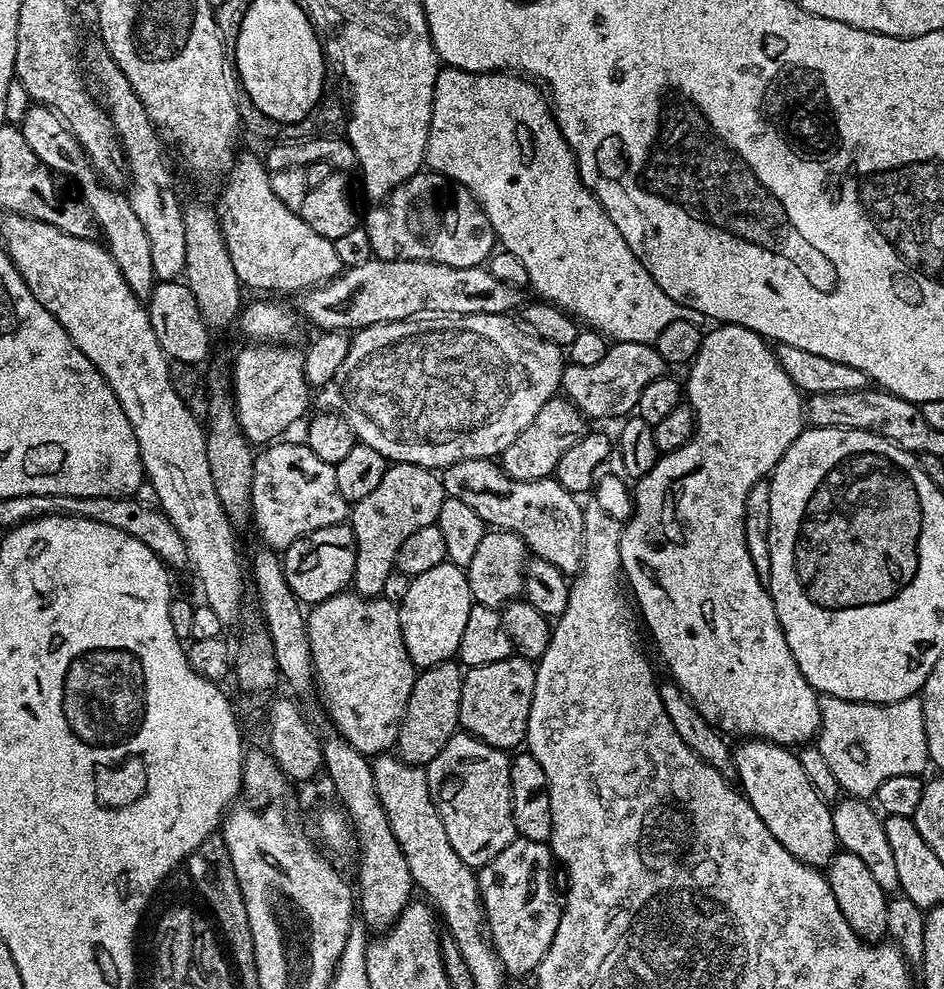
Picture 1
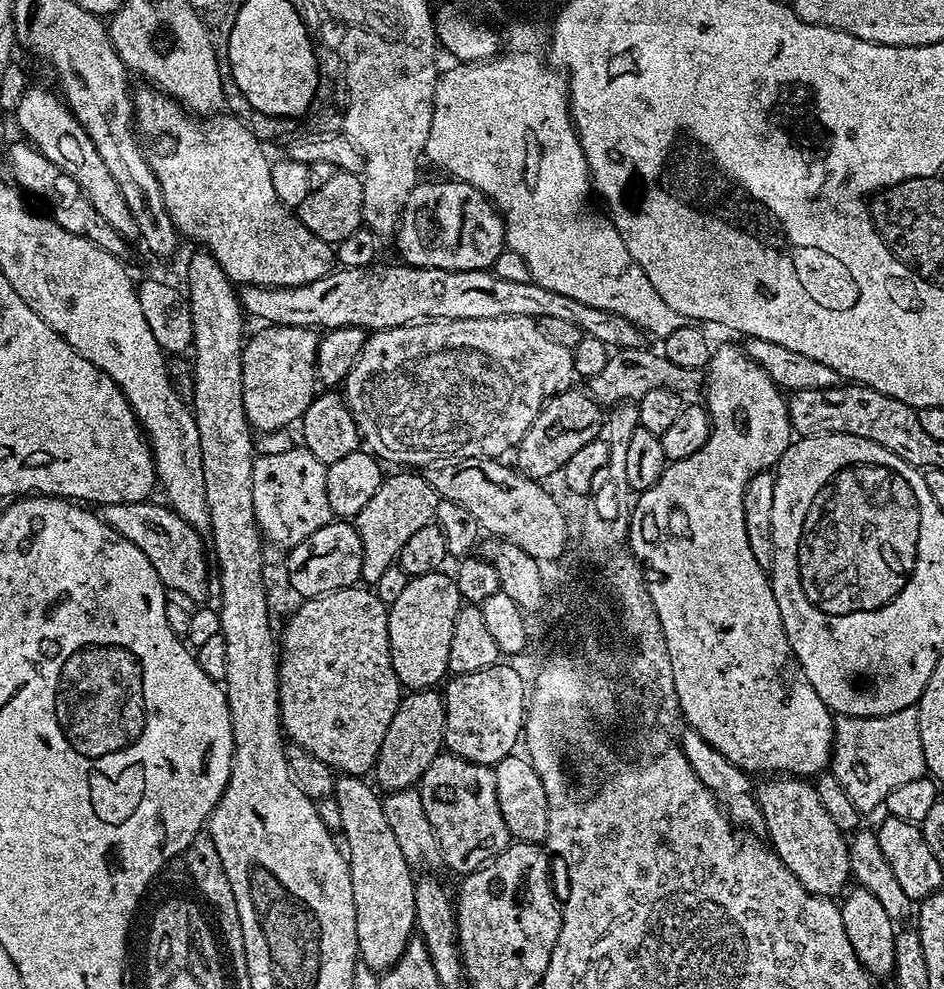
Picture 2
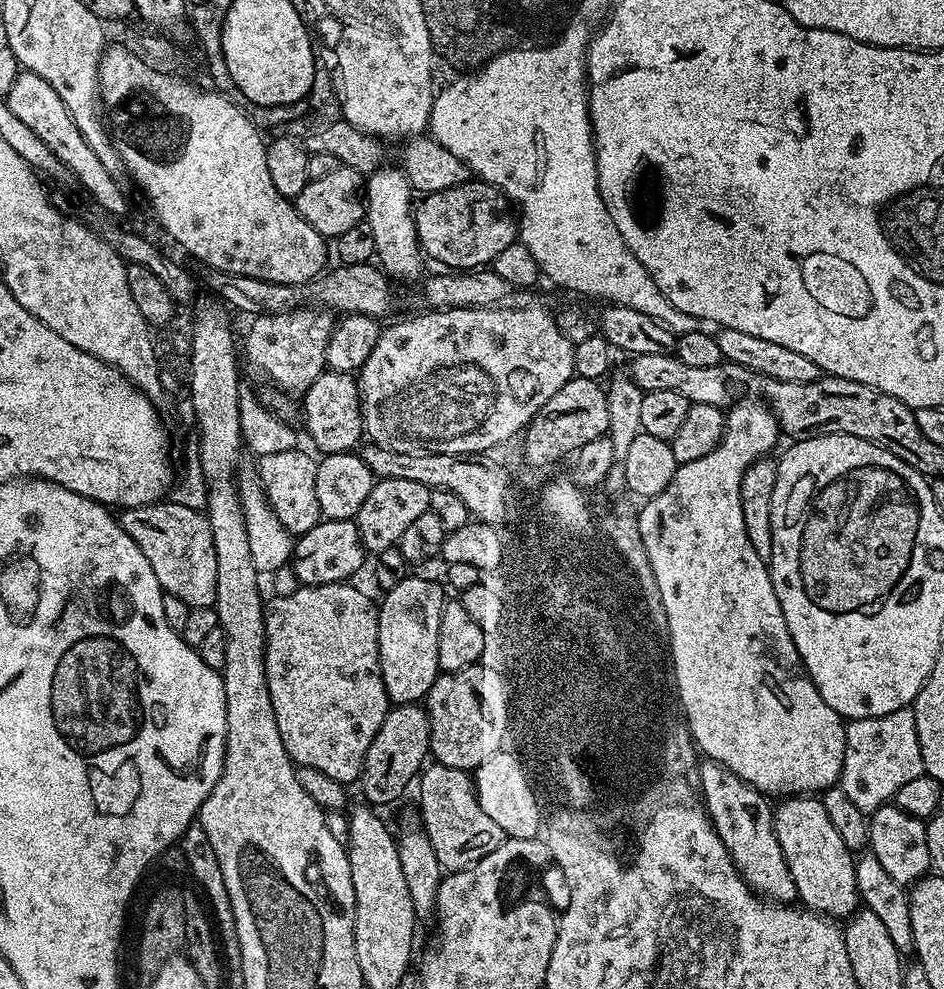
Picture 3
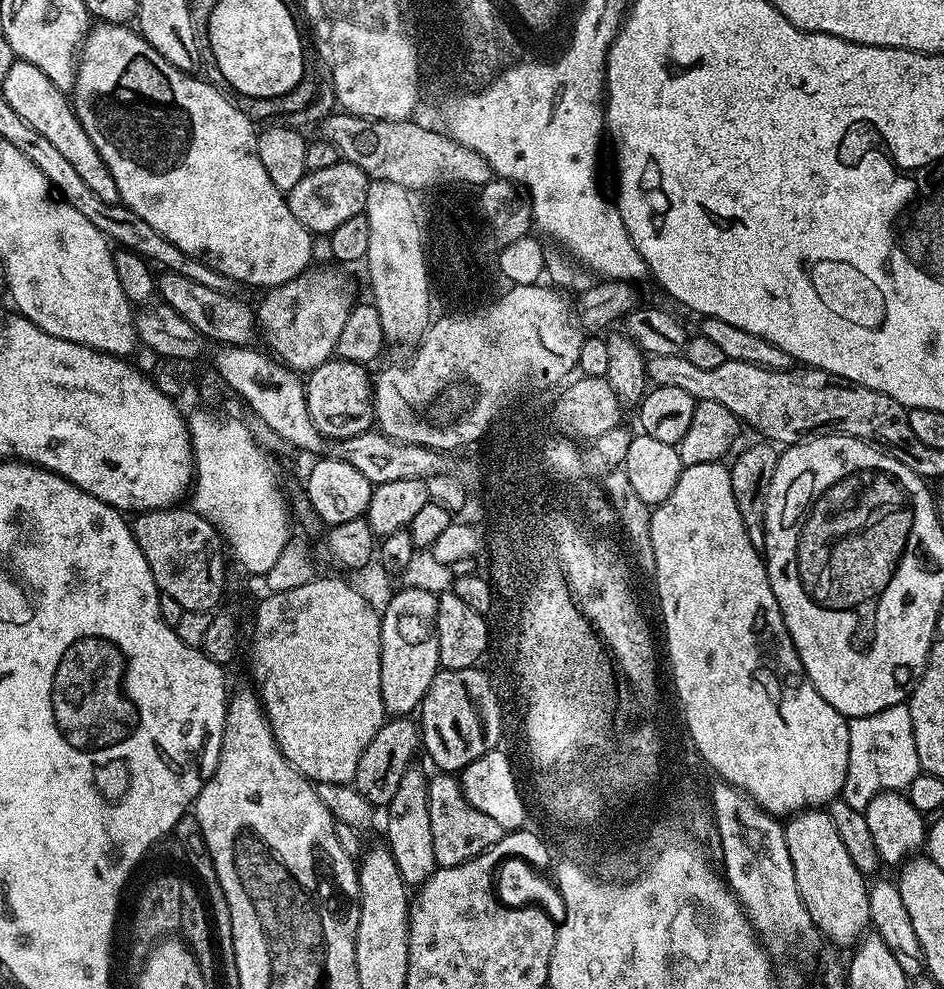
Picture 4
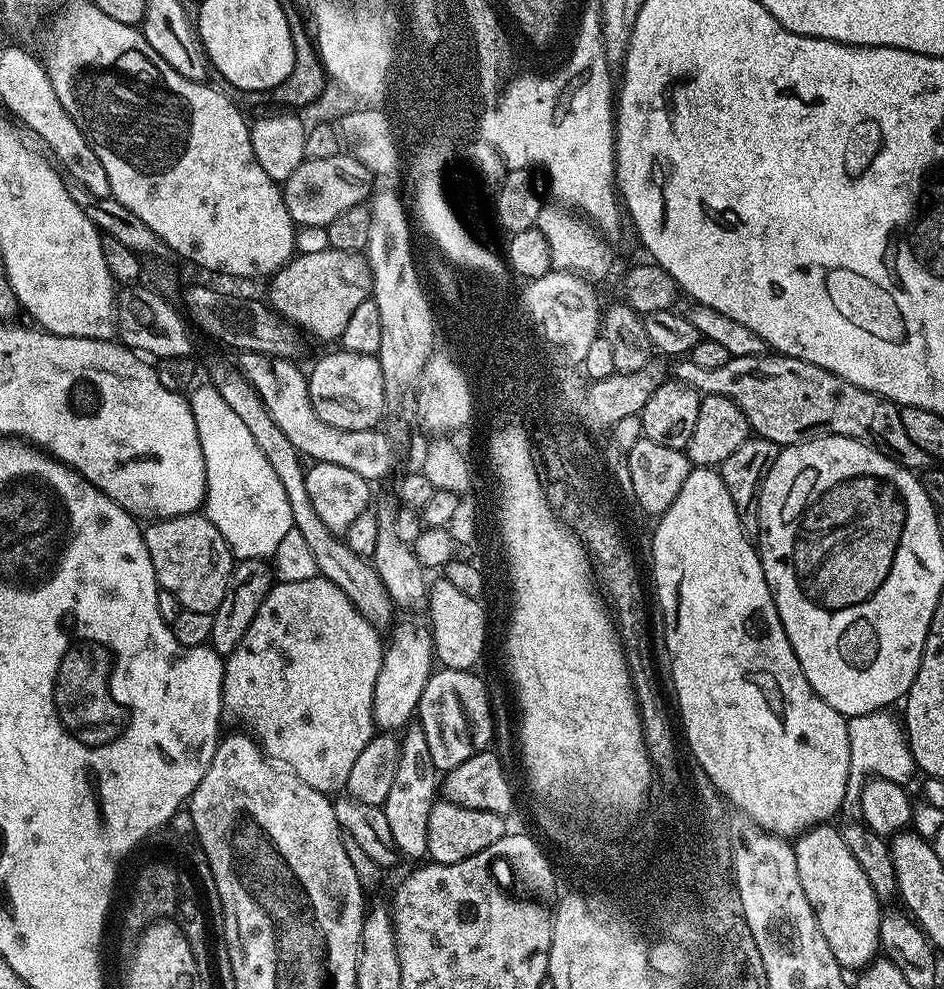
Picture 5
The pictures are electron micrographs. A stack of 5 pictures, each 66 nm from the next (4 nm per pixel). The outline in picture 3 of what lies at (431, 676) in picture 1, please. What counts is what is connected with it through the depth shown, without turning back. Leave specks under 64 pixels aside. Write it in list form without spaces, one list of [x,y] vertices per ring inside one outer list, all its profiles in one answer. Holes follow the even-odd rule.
[[[419,703],[401,704],[386,714],[378,734],[374,734],[374,742],[370,742],[370,750],[366,750],[358,781],[369,805],[392,804],[403,794],[408,782],[417,777],[429,759],[429,738],[428,713]]]

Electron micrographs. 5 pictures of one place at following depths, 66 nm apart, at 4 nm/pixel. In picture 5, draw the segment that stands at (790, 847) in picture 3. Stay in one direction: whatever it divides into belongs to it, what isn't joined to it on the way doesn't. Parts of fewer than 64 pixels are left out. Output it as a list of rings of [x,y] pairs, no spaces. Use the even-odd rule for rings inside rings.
[[[825,822],[795,841],[798,878],[836,961],[845,970],[863,970],[878,956],[882,904],[858,866],[858,858],[846,846],[841,829],[832,826]]]

